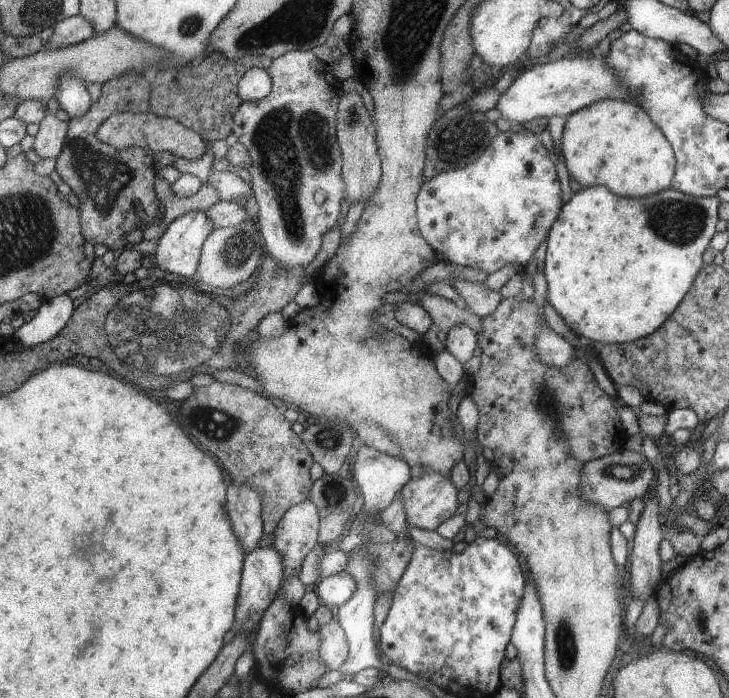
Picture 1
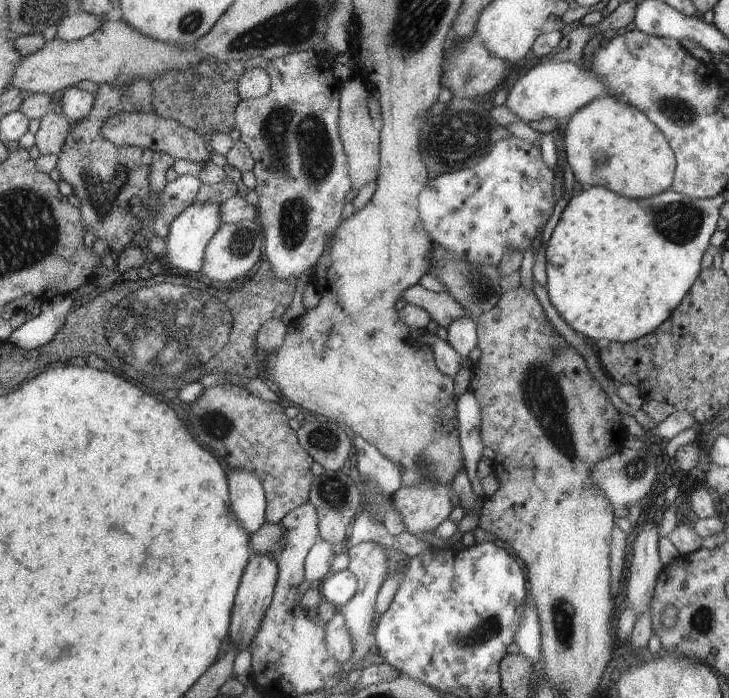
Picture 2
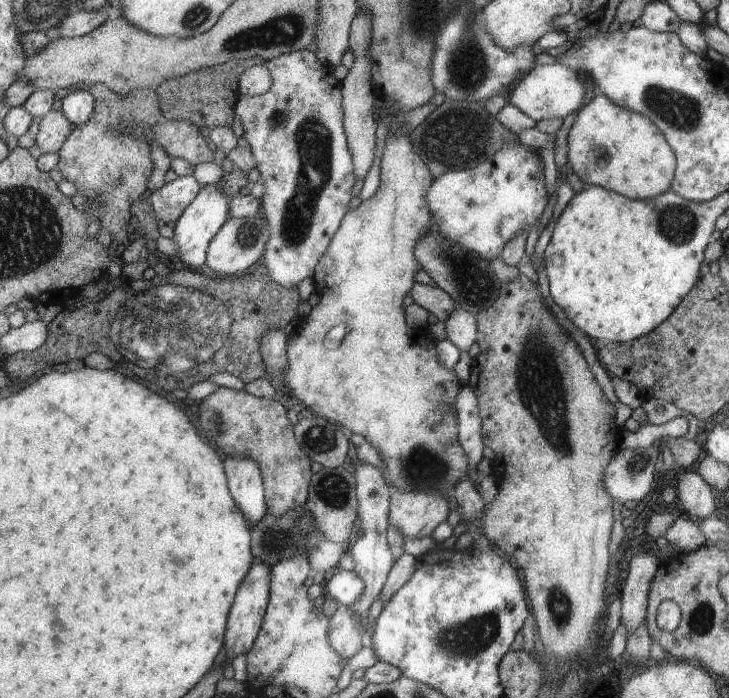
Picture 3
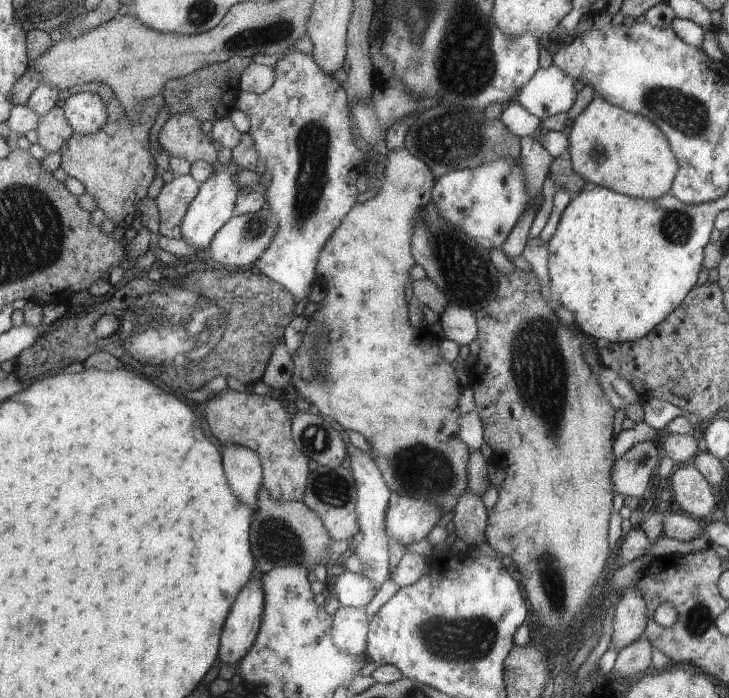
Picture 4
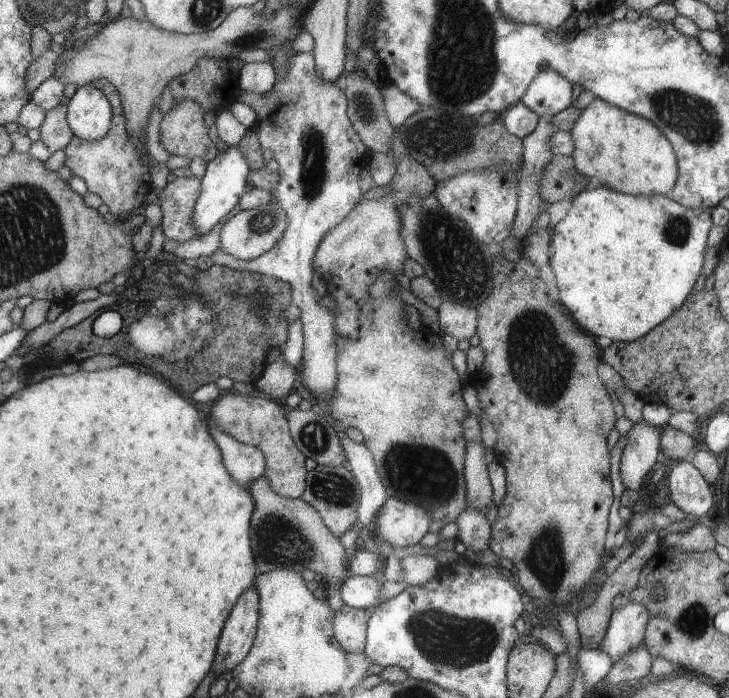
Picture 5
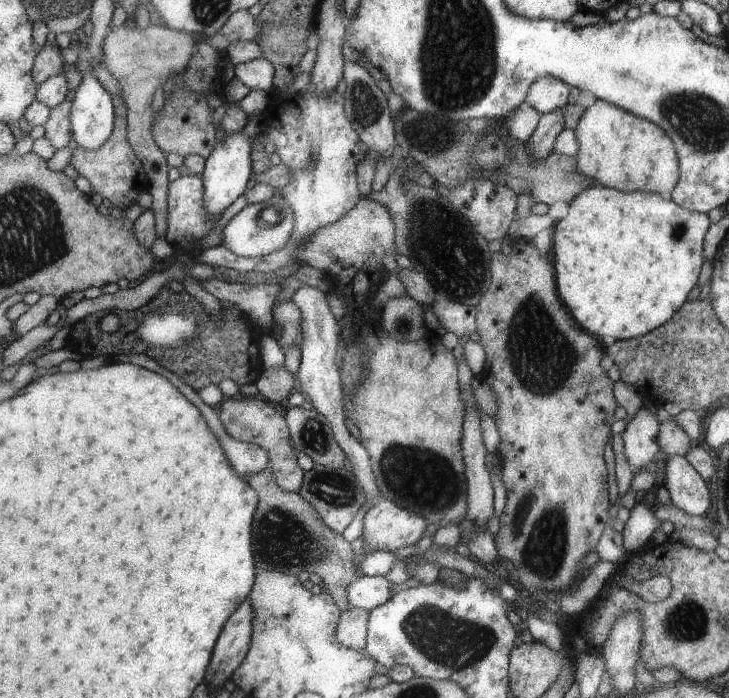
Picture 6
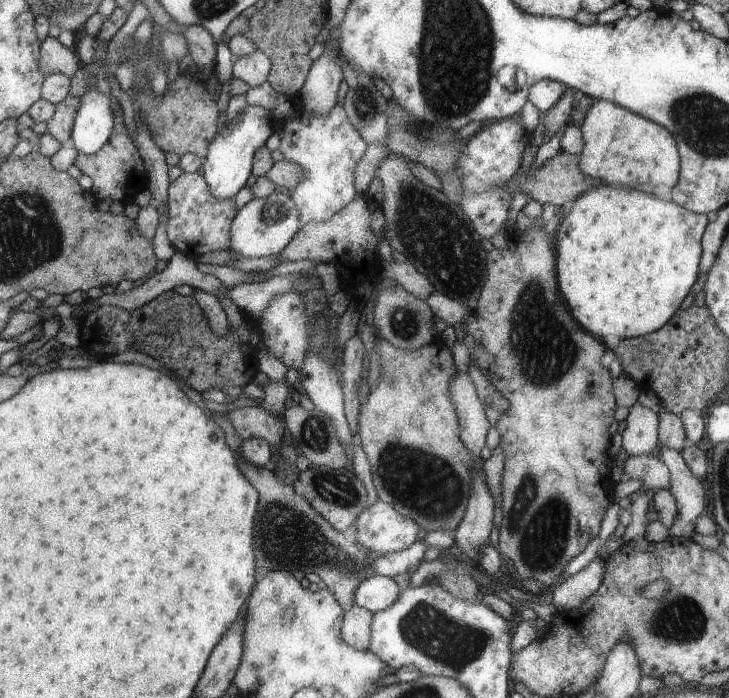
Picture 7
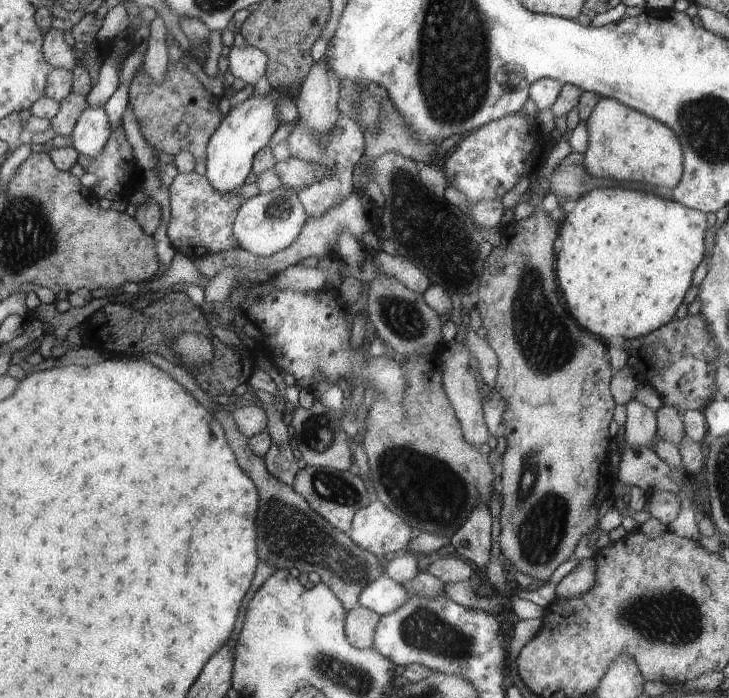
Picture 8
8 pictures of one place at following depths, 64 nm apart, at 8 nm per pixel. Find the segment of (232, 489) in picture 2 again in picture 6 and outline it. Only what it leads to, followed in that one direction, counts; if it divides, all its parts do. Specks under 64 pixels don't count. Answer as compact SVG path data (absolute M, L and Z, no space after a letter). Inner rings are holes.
M156 372L160 375L163 375L168 379L178 391L182 392L186 399L192 400L193 404L198 406L198 410L202 412L210 430L214 432L214 436L220 440L222 448L224 448L224 454L230 462L230 466L244 477L246 474L256 474L260 470L264 471L267 469L269 462L269 455L265 448L254 444L254 442L246 441L236 441L229 434L228 431L224 428L223 422L220 420L217 407L207 405L200 398L198 394L188 386L184 384L180 378L174 378L172 374L164 374L164 372ZM174 378L174 380L172 380Z

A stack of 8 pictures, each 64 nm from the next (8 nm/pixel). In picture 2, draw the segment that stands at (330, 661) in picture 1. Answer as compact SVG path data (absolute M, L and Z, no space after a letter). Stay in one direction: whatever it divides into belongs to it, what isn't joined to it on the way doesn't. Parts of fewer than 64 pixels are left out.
M337 608L334 616L328 621L327 646L331 656L343 664L355 652L355 642L352 641L351 629L347 626L347 618Z

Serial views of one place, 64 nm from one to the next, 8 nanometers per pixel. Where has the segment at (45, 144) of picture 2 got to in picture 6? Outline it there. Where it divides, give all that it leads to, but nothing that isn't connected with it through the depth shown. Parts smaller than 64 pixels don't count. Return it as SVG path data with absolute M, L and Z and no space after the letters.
M74 100L65 101L58 107L53 109L51 118L45 125L47 129L46 138L49 139L57 151L64 148L74 146L74 128L72 114L74 108Z

